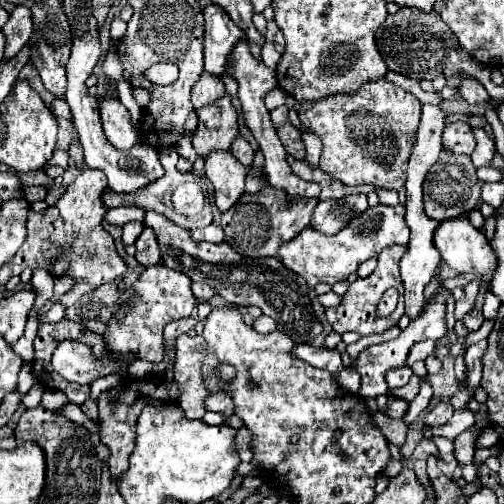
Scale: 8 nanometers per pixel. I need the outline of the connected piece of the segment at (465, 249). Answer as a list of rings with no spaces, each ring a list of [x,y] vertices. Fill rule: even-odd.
[[[453,217],[439,223],[433,243],[441,259],[457,273],[475,273],[477,277],[497,269],[497,255],[485,235],[465,217]]]

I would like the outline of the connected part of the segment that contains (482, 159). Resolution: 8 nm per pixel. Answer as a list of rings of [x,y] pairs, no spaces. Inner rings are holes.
[[[475,129],[475,139],[477,139],[477,147],[471,153],[473,165],[475,167],[491,167],[491,161],[495,157],[495,141],[493,141],[493,137],[489,137],[483,129]]]

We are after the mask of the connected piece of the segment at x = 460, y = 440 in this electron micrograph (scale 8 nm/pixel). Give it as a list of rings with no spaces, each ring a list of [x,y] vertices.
[[[467,429],[463,431],[457,439],[455,439],[455,457],[459,463],[463,465],[473,465],[473,455],[475,455],[475,439],[477,433],[475,429]]]

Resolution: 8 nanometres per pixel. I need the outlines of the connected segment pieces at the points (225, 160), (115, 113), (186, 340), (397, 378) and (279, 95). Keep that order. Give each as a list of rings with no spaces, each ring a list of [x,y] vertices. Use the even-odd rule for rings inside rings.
[[[217,151],[211,155],[211,159],[205,161],[205,175],[215,187],[215,205],[219,211],[231,209],[245,193],[247,169],[243,169],[241,163],[235,163],[231,151]]]
[[[107,99],[107,103],[99,105],[101,111],[101,123],[107,141],[119,149],[119,151],[129,151],[137,143],[137,133],[131,123],[131,115],[125,105],[117,99]]]
[[[201,335],[177,337],[173,377],[179,387],[179,397],[175,403],[179,403],[187,419],[201,419],[205,415],[203,399],[209,395],[209,391],[203,387],[203,379],[201,379],[201,367],[199,367],[201,357],[203,357]]]
[[[399,367],[399,369],[395,369],[395,371],[387,371],[385,381],[387,381],[389,389],[397,389],[397,387],[407,385],[409,379],[411,379],[411,375],[413,375],[411,367]]]
[[[273,89],[273,91],[267,95],[265,103],[267,103],[267,109],[269,109],[269,111],[273,111],[275,107],[285,105],[285,93],[283,93],[283,91],[279,91],[279,89]]]

